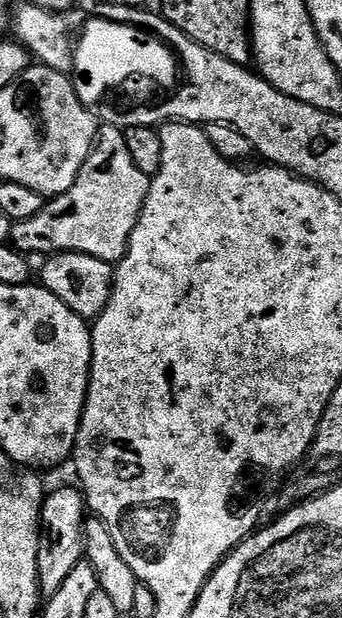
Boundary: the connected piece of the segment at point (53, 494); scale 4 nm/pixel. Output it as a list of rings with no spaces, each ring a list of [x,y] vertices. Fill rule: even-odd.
[[[76,485],[61,486],[58,490],[50,489],[41,505],[41,530],[37,552],[37,579],[41,585],[42,599],[49,599],[63,588],[63,580],[71,576],[71,568],[75,568],[85,558],[85,523],[87,521],[87,503],[85,495]]]

